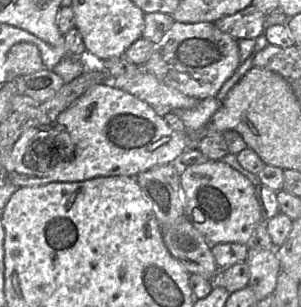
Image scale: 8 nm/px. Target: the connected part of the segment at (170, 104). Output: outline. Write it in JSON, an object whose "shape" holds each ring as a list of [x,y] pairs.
{"shape":[[[138,66],[139,72],[132,78],[111,78],[104,83],[121,89],[148,103],[155,111],[164,116],[170,109],[193,109],[201,100],[189,97],[180,91],[161,83],[154,75],[147,72],[144,66]]]}

